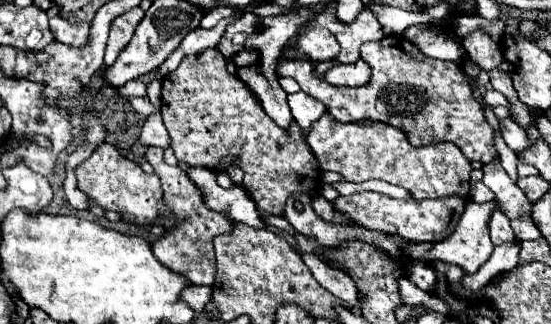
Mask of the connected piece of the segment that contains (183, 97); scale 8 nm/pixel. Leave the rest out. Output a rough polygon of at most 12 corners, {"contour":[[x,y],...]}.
{"contour":[[215,47],[163,77],[175,157],[245,173],[263,213],[321,195],[321,171]]}

